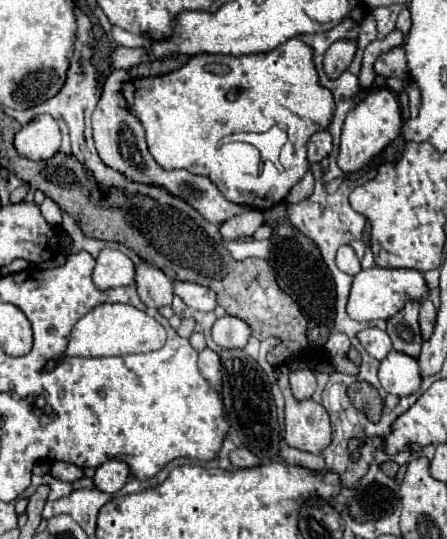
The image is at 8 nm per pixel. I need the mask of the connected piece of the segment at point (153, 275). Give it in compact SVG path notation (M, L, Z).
M150 263L136 265L136 289L146 307L172 305L172 281Z

